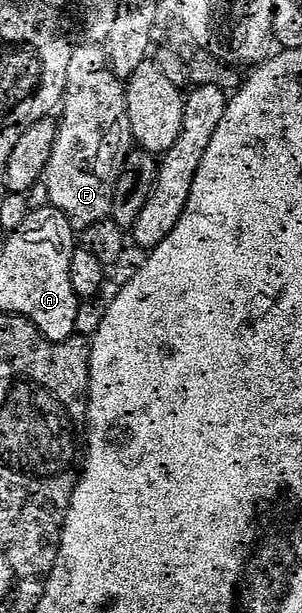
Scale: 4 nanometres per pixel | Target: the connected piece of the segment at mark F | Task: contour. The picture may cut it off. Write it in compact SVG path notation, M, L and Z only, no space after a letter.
M82 42L82 45L79 43L77 47L75 47L74 52L68 58L66 91L62 97L60 105L60 113L61 112L62 121L60 119L57 121L56 131L54 133L54 145L50 151L50 157L46 163L46 171L44 173L44 187L48 190L48 198L50 199L49 207L61 212L67 221L71 220L72 223L79 224L79 226L95 224L96 222L107 219L110 215L116 178L124 166L124 158L129 154L132 147L132 137L130 134L130 127L128 126L128 110L126 109L126 89L123 81L110 69L110 65L106 59L105 47L99 46L97 43L89 42Z

